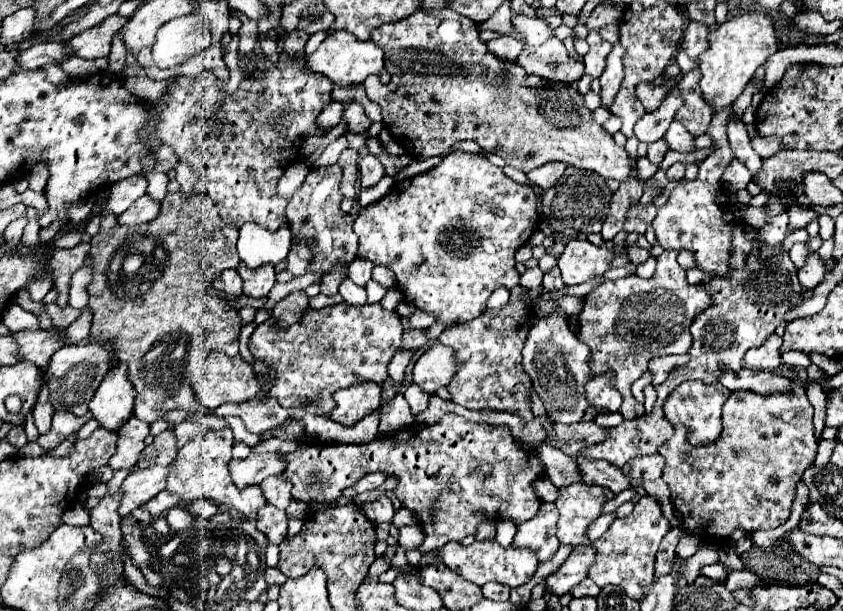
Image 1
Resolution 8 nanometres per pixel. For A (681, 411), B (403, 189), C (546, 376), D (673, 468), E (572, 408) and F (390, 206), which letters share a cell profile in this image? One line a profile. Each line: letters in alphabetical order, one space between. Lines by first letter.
A
B F
C E
D

